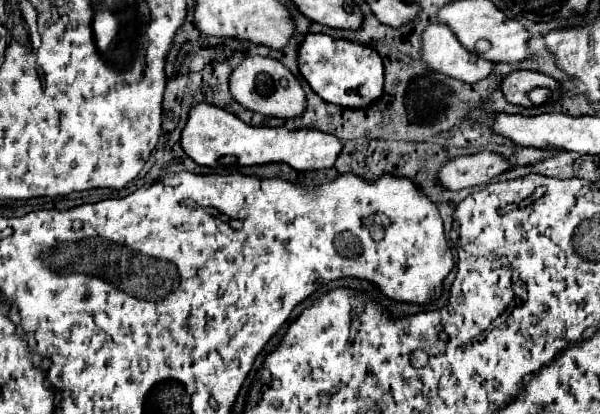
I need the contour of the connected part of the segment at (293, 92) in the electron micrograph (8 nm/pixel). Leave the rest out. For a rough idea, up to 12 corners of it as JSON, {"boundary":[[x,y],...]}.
{"boundary":[[247,56],[231,96],[263,116],[305,110],[299,80],[279,62]]}

